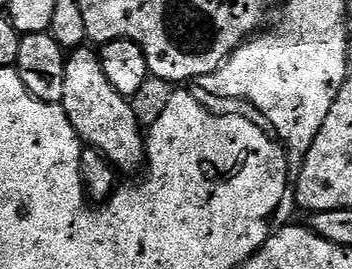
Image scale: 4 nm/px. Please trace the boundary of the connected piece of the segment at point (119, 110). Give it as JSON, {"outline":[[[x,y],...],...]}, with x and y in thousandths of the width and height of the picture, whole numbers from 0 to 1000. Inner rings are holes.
{"outline":[[[259,175],[190,197],[179,394],[230,524],[253,550],[278,554],[344,643],[395,643],[412,621],[415,506],[381,431],[366,361],[335,349],[335,335],[313,320],[284,212]]]}

